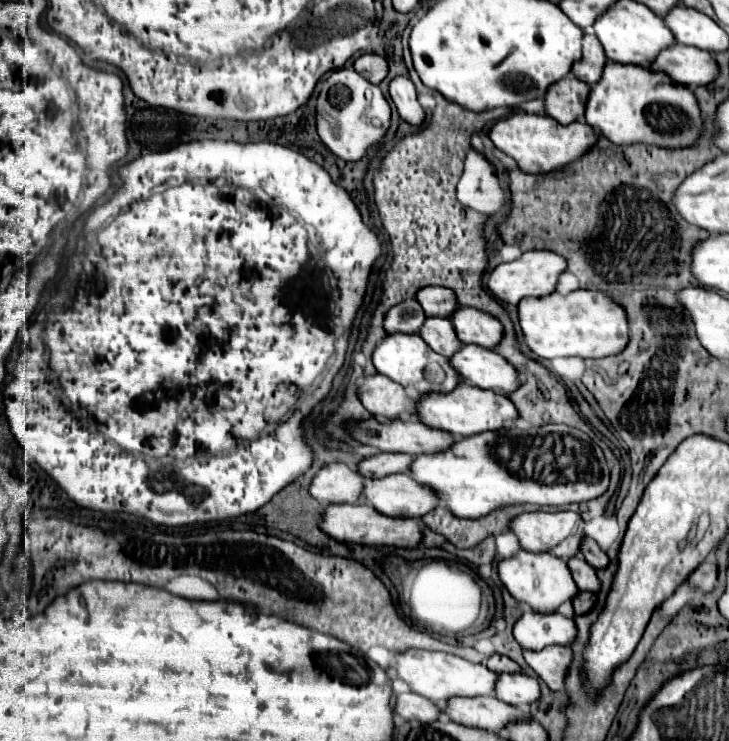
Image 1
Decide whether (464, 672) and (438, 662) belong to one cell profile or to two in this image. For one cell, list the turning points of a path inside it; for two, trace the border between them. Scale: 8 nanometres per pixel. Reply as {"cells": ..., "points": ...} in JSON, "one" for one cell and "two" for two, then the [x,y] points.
{"cells":"one","points":[[451,673]]}

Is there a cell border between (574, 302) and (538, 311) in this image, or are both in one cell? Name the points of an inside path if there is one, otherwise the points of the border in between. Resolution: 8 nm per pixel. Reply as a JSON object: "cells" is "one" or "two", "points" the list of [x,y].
{"cells":"one","points":[[556,303]]}

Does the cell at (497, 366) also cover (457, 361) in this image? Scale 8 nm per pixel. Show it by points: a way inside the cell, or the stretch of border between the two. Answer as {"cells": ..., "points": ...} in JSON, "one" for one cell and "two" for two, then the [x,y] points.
{"cells":"one","points":[[478,364]]}

